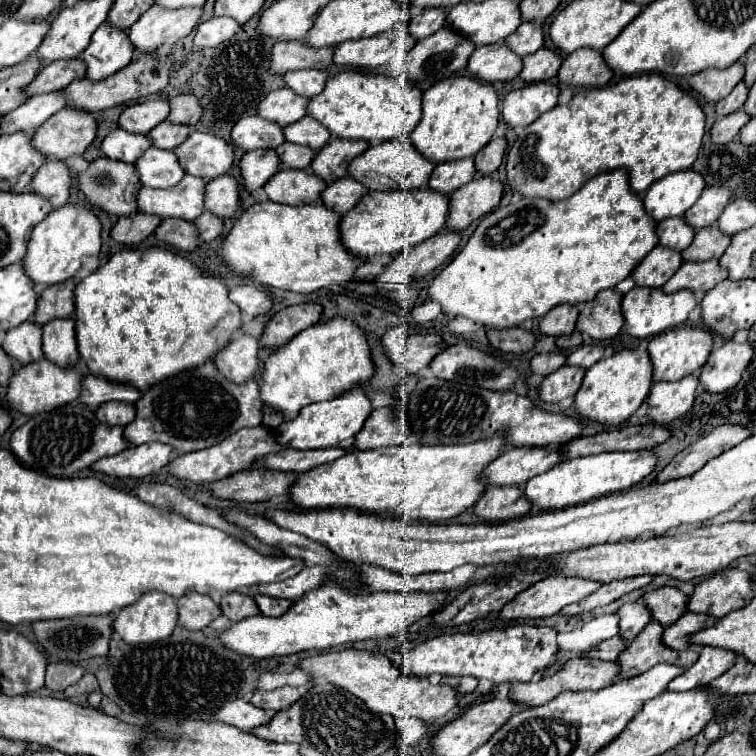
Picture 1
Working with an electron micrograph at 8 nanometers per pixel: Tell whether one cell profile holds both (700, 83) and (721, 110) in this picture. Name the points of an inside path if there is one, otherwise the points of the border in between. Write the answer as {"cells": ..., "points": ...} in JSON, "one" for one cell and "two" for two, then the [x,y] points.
{"cells":"two","points":[[715,103],[718,103],[722,98],[726,98],[734,89],[734,86],[742,81]]}

